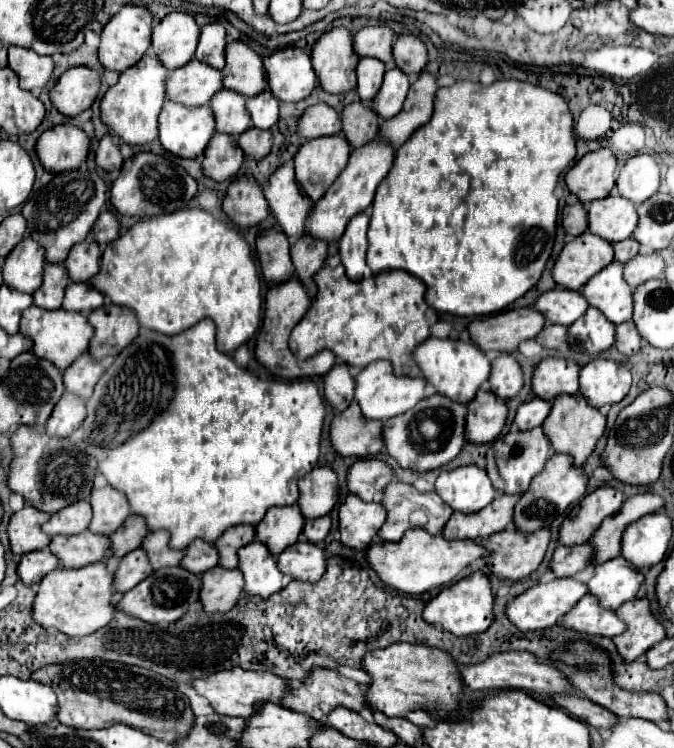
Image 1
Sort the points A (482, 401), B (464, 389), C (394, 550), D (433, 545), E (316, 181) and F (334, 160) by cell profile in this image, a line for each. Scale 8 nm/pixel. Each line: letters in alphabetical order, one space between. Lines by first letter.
A
B
C D
E F

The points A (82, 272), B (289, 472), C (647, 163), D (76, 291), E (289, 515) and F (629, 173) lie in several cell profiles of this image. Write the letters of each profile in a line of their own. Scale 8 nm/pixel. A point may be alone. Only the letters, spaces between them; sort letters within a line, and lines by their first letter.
A
B
C F
D
E

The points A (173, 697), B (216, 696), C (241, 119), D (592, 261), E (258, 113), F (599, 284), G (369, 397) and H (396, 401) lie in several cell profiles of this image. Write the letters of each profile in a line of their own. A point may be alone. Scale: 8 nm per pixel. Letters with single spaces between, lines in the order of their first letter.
A
B
C
D
E
F
G H

